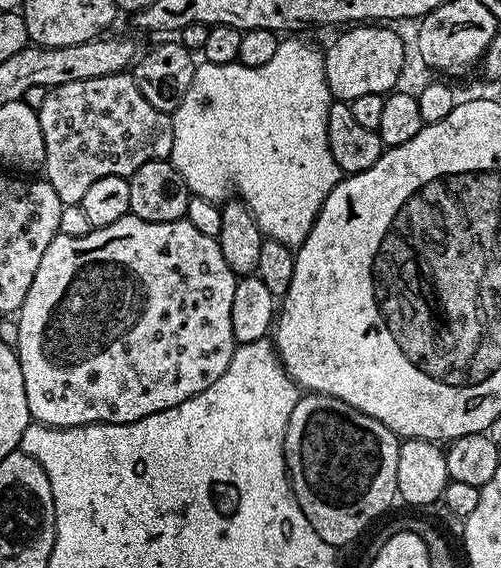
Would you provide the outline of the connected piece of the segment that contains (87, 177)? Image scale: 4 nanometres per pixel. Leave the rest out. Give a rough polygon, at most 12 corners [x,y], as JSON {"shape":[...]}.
{"shape":[[124,71],[47,90],[45,179],[97,179],[171,156],[172,114]]}

